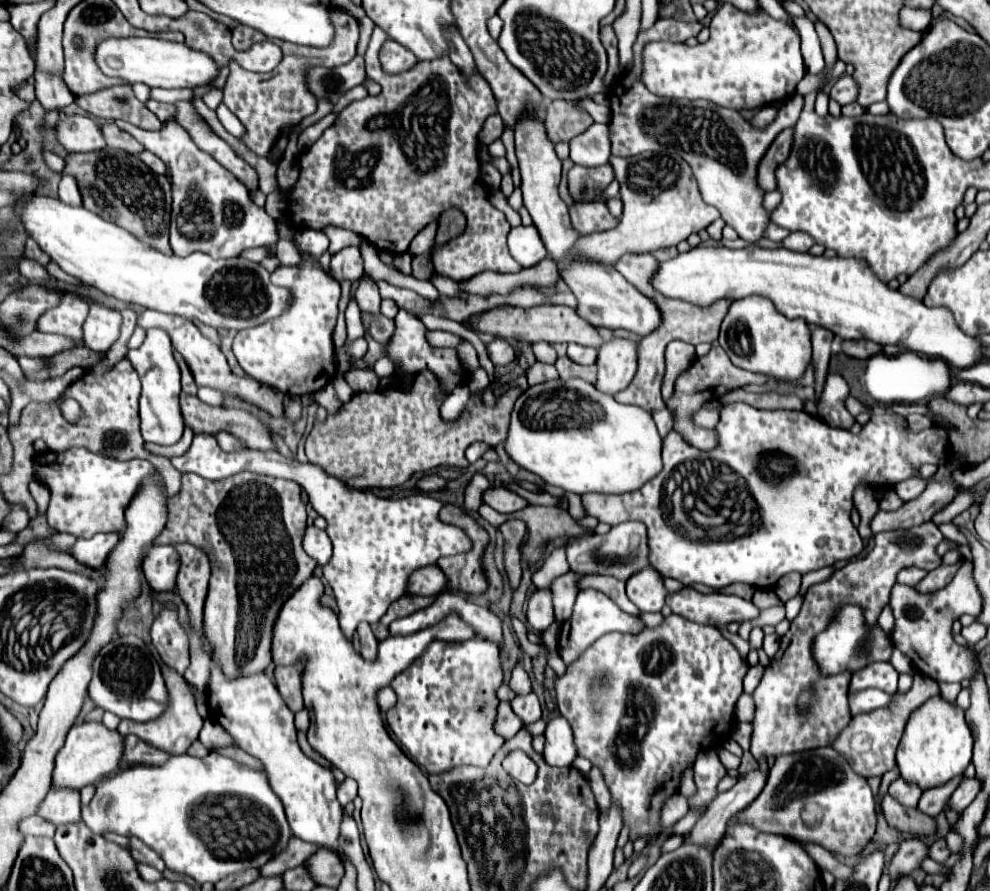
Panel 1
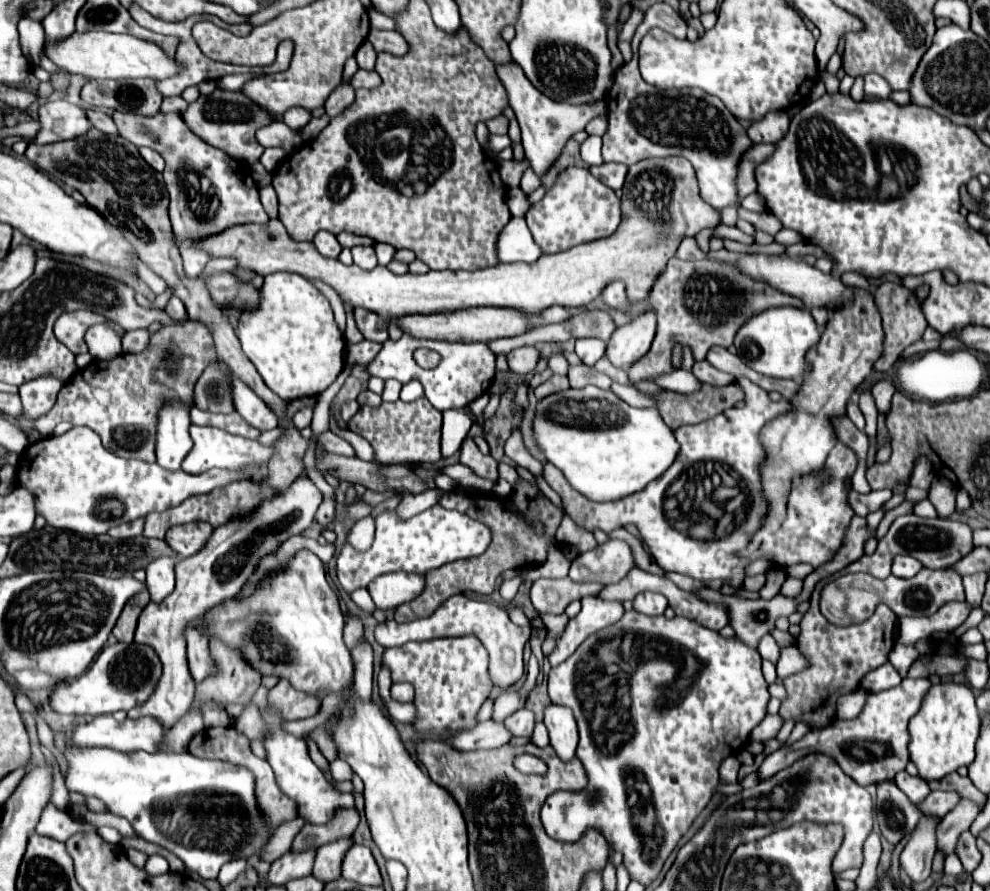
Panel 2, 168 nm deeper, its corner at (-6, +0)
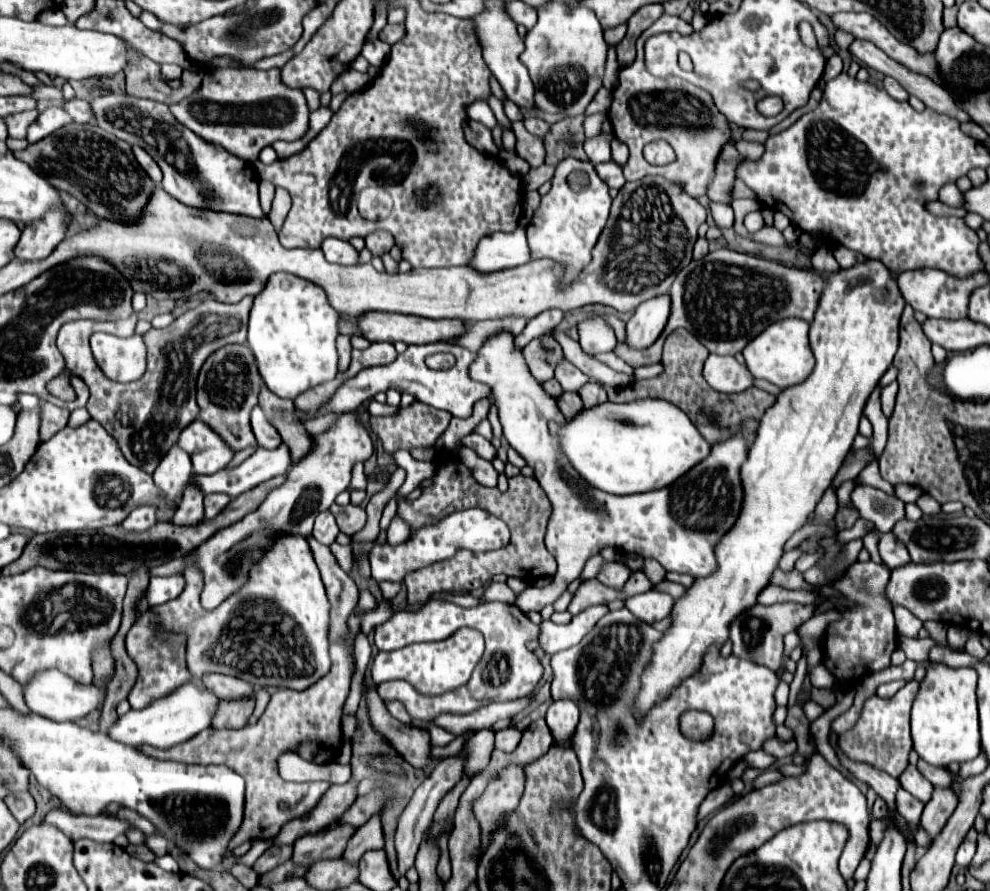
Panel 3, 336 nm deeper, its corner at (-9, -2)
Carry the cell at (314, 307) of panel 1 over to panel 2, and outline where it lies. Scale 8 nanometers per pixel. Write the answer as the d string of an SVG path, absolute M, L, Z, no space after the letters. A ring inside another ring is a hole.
M271 273L255 309L241 313L237 337L265 385L283 401L323 393L345 367L345 341L335 325L327 297L295 273Z

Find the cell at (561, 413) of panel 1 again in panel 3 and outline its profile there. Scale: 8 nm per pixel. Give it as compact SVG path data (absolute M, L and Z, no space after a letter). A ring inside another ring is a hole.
M640 399L636 403L600 403L590 409L578 411L572 419L564 423L548 423L550 433L558 439L560 453L568 459L568 463L578 471L578 475L592 485L594 489L612 493L612 495L628 495L628 493L644 493L650 489L660 489L670 481L676 481L688 467L694 467L704 455L710 451L710 443L698 435L696 427L678 407L664 399Z

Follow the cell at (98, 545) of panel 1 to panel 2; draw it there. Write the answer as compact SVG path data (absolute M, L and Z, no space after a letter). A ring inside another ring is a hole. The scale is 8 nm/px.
M139 517L137 521L129 521L129 523L121 523L113 529L109 529L109 535L113 537L137 537L143 533L143 525L145 525L145 519Z

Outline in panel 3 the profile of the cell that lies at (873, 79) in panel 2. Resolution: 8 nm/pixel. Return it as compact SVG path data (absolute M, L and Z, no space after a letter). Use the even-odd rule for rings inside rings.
M884 77L884 91L890 95L890 97L894 97L894 99L898 99L898 101L908 101L908 93L900 87L900 83L896 83L896 79L888 79L888 77Z

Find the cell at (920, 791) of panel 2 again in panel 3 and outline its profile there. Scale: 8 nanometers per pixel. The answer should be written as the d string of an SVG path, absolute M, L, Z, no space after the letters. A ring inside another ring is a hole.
M908 765L908 771L904 771L904 775L900 777L900 783L902 783L902 787L904 787L910 795L914 795L916 799L920 799L920 801L924 801L924 803L930 799L932 791L934 791L934 787L928 783L928 779L924 779L924 777L918 773L918 769L912 767L912 765Z

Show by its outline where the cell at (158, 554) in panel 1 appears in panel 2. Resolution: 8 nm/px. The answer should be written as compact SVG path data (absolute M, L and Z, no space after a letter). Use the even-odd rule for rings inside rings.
M159 557L147 565L147 591L151 601L163 601L175 589L175 575L173 575L171 557Z

